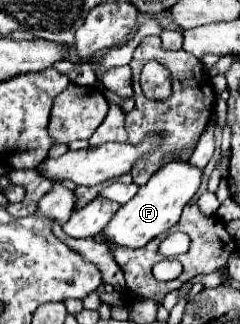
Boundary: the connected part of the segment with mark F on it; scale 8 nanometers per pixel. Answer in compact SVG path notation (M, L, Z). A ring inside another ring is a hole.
M175 161L175 163L161 167L157 173L151 175L151 179L145 185L141 185L139 193L129 203L121 205L117 215L105 227L103 235L113 245L123 245L123 247L131 247L131 249L139 249L139 247L147 245L153 237L169 231L169 227L173 227L179 221L181 209L199 191L201 181L203 181L203 169L191 165L189 161L185 161L185 163Z

